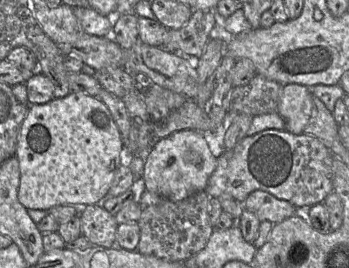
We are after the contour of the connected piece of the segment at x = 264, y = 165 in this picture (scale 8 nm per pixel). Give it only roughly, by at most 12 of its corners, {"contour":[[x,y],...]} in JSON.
{"contour":[[266,129],[217,157],[204,191],[297,212],[333,191],[318,138]]}

